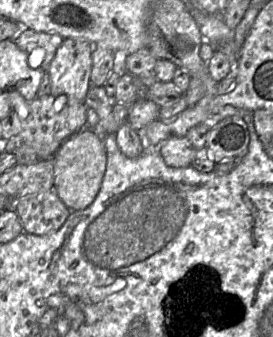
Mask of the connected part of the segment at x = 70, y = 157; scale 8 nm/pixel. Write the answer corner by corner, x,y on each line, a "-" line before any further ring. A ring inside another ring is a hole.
83,128
67,138
54,155
54,190
71,211
84,209
95,199
106,169
103,137

